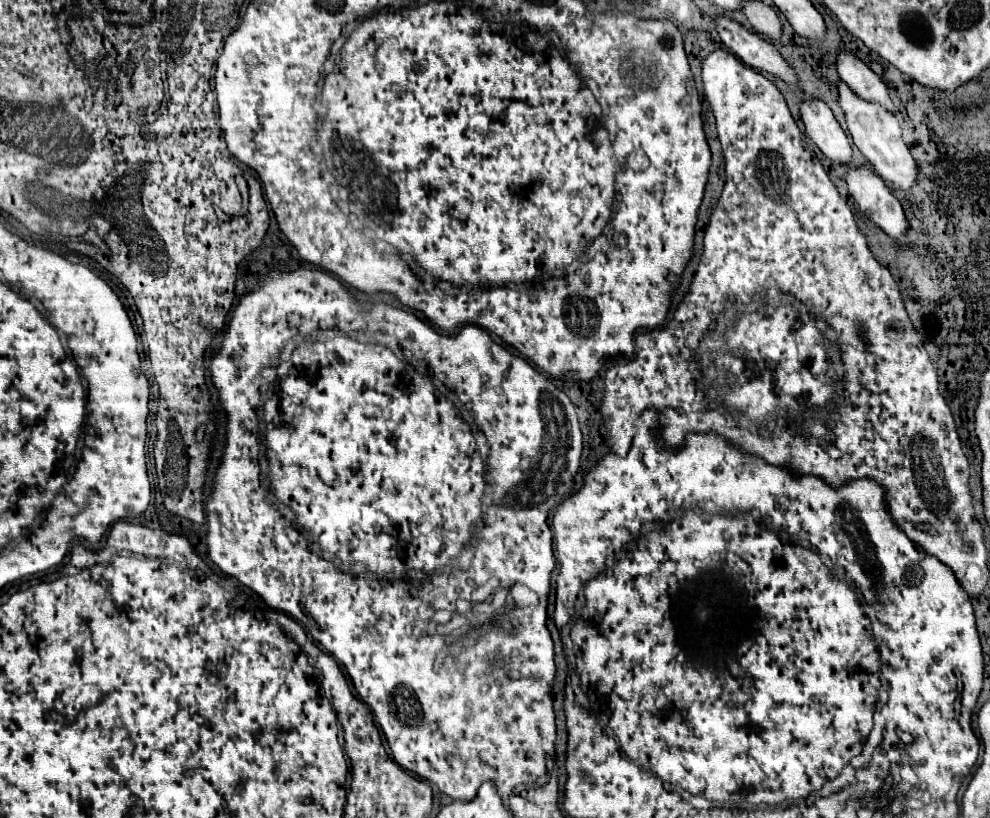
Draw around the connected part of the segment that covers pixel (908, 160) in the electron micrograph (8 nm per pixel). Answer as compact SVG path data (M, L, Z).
M840 82L840 106L846 114L846 124L852 134L854 144L860 148L860 152L868 158L868 162L874 166L874 172L892 188L900 188L906 194L912 194L912 186L916 184L918 166L910 154L910 148L902 140L902 130L898 120L884 112L882 108L876 108L876 104L868 104L860 100L844 82Z

